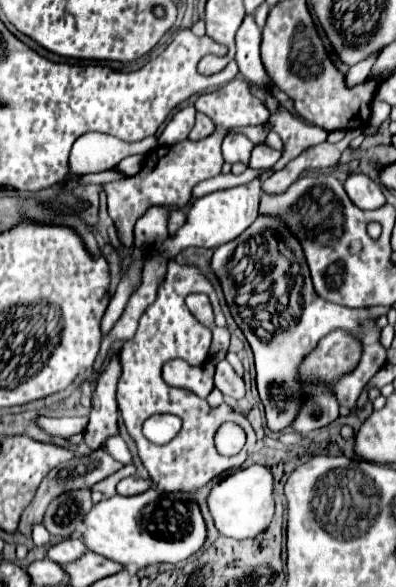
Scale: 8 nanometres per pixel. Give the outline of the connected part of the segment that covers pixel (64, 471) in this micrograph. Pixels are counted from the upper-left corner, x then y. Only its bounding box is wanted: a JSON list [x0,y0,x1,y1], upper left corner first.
[19,450,123,536]

